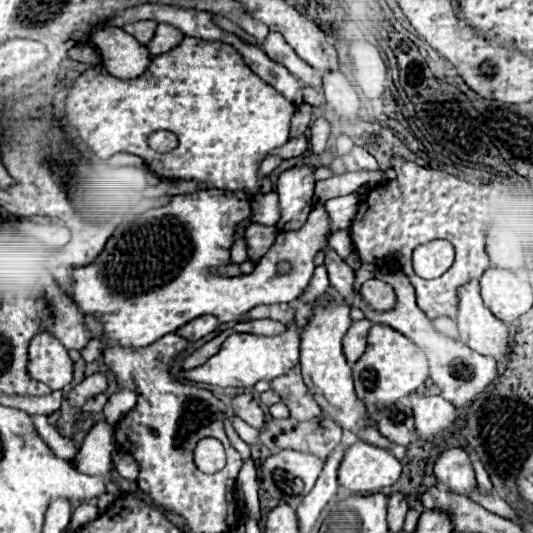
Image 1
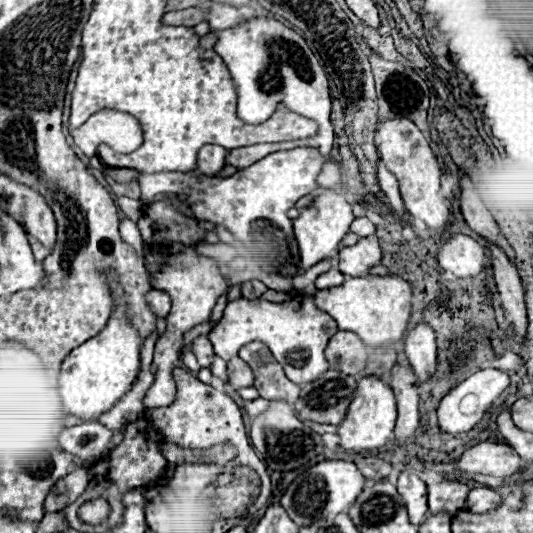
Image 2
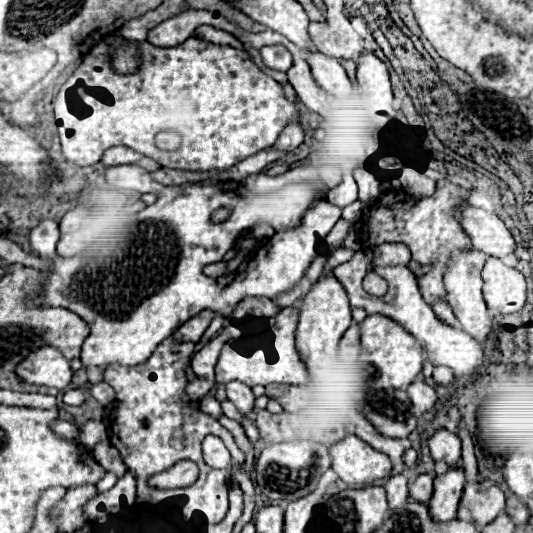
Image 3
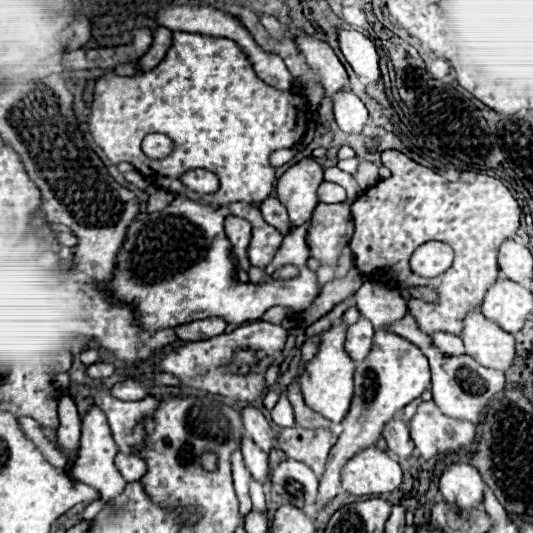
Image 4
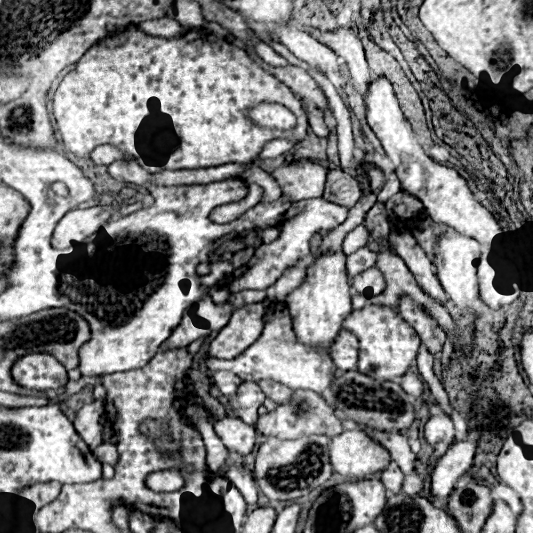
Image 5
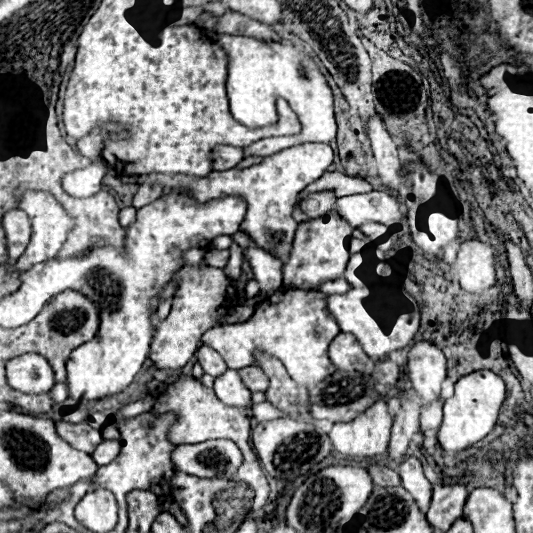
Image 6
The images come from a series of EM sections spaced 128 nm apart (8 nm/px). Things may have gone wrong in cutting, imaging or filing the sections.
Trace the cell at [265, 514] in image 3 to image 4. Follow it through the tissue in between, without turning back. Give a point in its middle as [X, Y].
[291, 526]

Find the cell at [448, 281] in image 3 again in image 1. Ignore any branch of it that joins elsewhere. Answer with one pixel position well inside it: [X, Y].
[479, 329]

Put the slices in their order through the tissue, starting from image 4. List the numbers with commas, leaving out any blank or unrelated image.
4, 1, 3, 5, 6, 2

